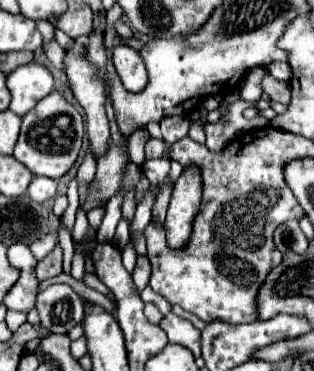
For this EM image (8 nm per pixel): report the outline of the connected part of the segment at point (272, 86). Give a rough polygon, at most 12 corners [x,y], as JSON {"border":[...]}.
{"border":[[263,78],[263,90],[277,102],[291,100],[289,82]]}

